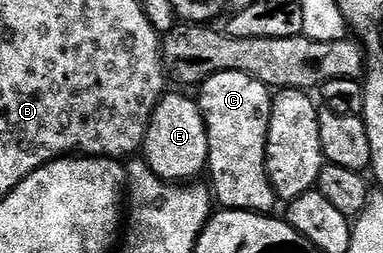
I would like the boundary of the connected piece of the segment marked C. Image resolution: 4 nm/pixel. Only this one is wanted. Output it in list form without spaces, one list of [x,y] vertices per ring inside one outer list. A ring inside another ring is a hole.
[[[218,72],[198,87],[200,111],[208,129],[206,174],[212,177],[210,189],[215,201],[225,210],[271,215],[278,205],[266,172],[266,140],[273,97],[269,87],[242,72]]]

